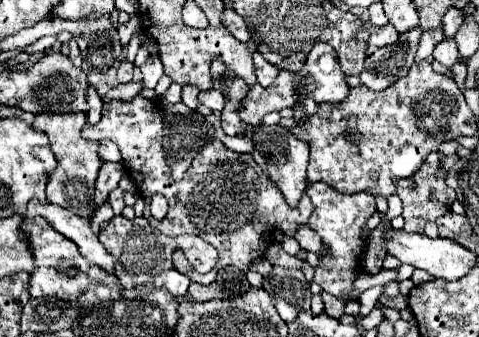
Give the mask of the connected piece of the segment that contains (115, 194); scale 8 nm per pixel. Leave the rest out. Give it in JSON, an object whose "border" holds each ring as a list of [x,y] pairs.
{"border":[[[121,188],[111,190],[111,194],[109,194],[109,204],[111,204],[111,208],[113,208],[115,214],[121,214],[121,210],[125,208],[125,202],[123,202],[123,190],[121,190]]]}

